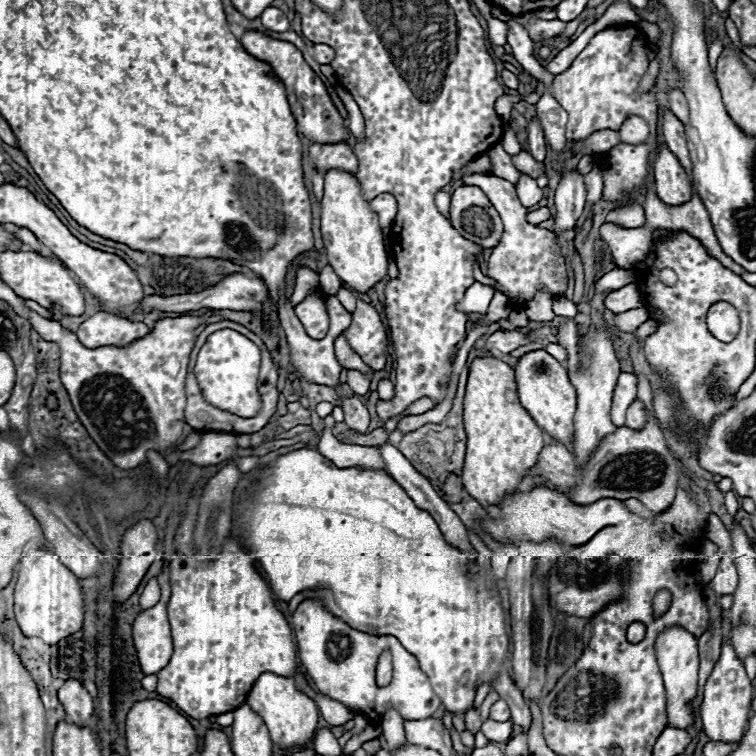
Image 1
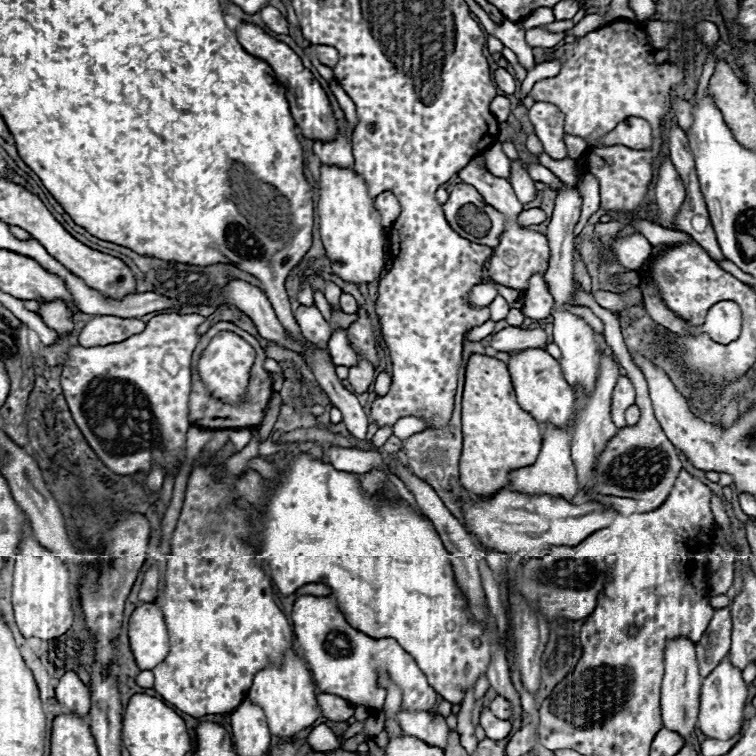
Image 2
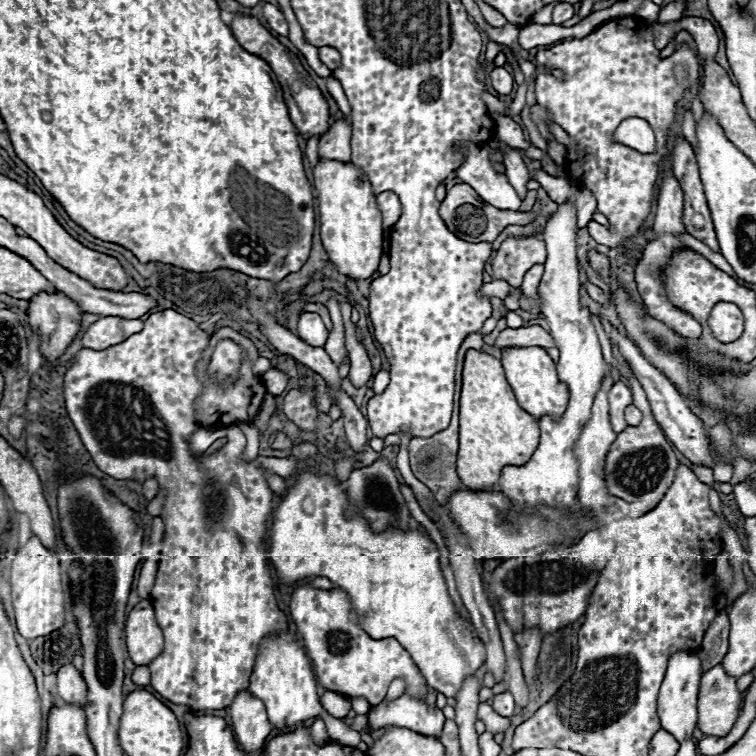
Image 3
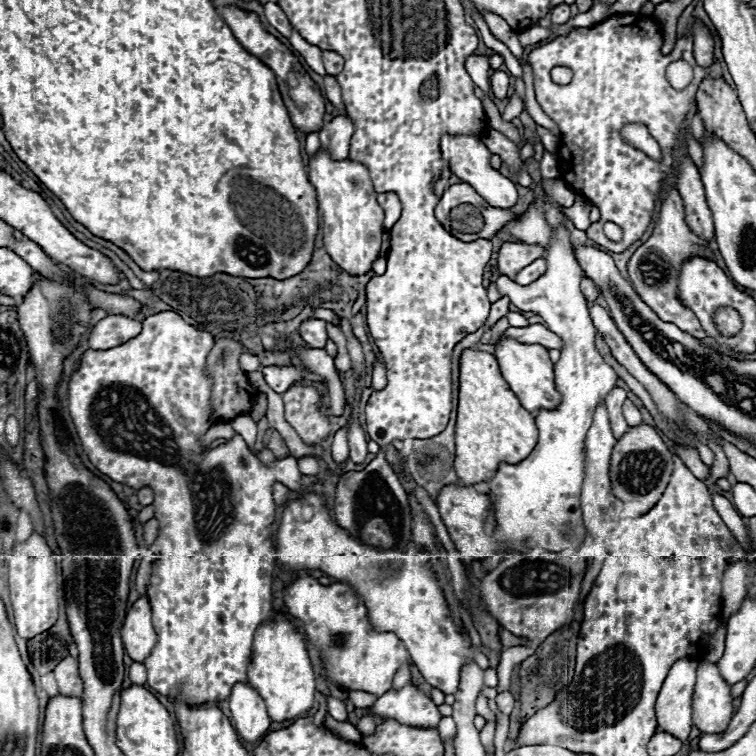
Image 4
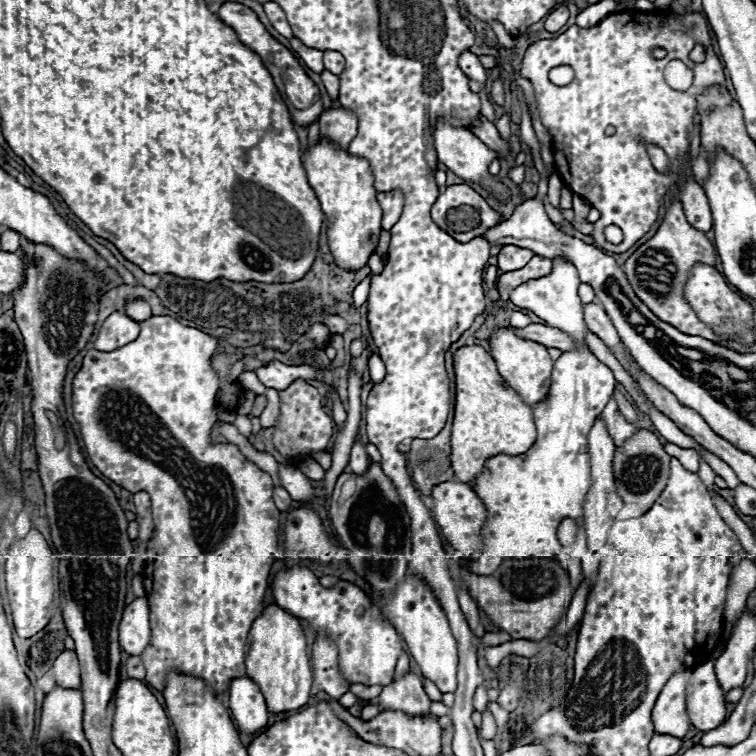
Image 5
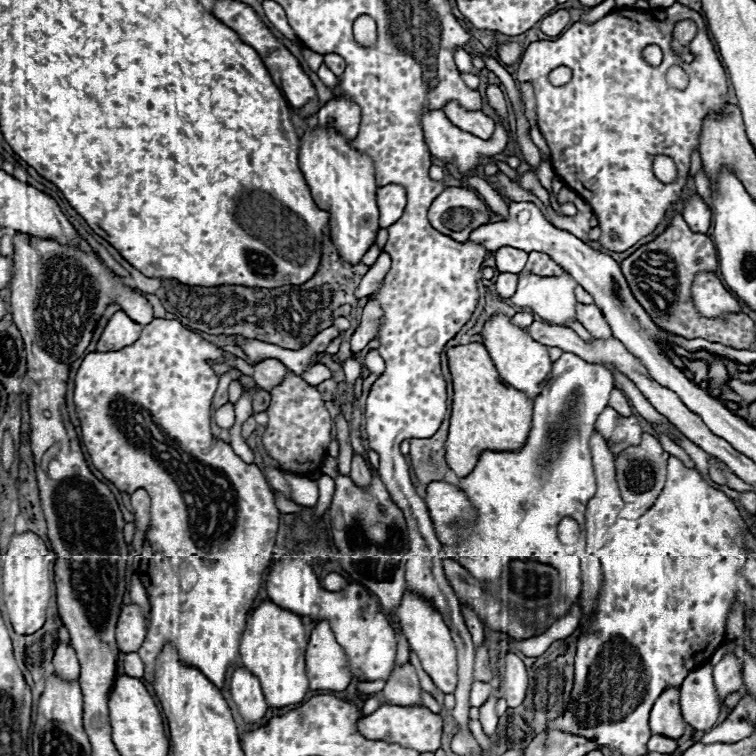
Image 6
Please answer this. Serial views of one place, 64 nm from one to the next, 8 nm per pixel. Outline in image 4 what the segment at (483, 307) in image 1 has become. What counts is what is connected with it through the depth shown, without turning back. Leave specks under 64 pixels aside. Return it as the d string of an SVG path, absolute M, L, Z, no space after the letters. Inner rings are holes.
M564 226L554 228L554 240L550 244L546 260L548 260L546 274L528 286L514 284L506 276L500 276L494 282L496 288L500 290L500 294L510 296L510 302L516 308L542 316L546 320L548 328L552 328L552 332L556 332L564 340L564 348L560 350L562 352L560 360L554 364L554 382L556 382L556 390L562 394L562 400L554 410L540 408L536 412L536 426L540 430L536 448L518 464L500 462L494 478L490 478L486 482L486 486L488 486L486 494L492 500L492 508L494 508L494 516L496 516L496 530L494 530L492 538L496 542L504 544L506 548L510 548L512 554L526 554L532 548L544 548L548 552L562 552L562 550L576 544L576 536L580 532L586 534L584 524L582 524L582 510L580 510L580 492L582 492L584 476L586 476L584 474L584 438L586 438L586 432L592 424L592 416L594 416L596 406L600 406L606 400L606 396L610 394L610 390L616 386L616 380L618 380L612 366L606 364L602 360L602 356L598 354L598 350L594 348L596 330L594 330L592 320L588 316L586 300L580 292L580 280L584 278L584 274L582 274L582 268L576 264L576 258L572 252L572 242L570 242ZM566 528L572 528L572 538L568 538L568 540L562 536L562 532Z

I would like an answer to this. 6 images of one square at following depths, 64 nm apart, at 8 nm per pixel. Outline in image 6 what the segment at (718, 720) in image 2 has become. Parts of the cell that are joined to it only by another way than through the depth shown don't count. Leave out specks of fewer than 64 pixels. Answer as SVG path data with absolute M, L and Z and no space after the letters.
M706 664L686 676L680 686L680 712L694 730L710 730L720 714L712 666Z

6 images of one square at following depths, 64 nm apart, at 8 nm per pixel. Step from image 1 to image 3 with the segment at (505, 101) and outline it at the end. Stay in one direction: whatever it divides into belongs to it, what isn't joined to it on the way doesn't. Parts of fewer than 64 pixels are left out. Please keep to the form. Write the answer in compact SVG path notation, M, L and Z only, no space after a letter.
M483 93L481 98L487 104L487 108L490 112L494 112L498 115L506 115L507 107L498 97L492 96L489 93Z

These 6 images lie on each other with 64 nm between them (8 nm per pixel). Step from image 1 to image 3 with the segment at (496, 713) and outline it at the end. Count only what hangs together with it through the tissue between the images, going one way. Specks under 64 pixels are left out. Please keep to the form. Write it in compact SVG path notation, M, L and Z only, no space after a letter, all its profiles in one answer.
M502 692L502 694L496 694L492 698L492 708L504 716L504 718L510 718L512 712L514 712L514 698L510 696L510 692Z

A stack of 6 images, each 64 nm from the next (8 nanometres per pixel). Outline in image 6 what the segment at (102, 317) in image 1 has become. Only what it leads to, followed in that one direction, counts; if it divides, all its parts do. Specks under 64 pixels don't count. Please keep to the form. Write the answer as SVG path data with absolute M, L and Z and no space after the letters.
M122 310L116 312L106 330L102 332L100 340L98 340L98 346L96 350L98 352L110 352L110 350L120 350L128 344L134 344L138 338L140 338L140 332L142 332L142 326L136 324L134 320L130 320Z

